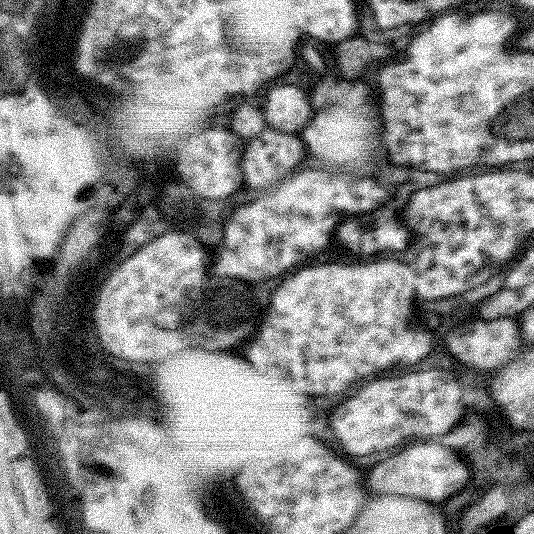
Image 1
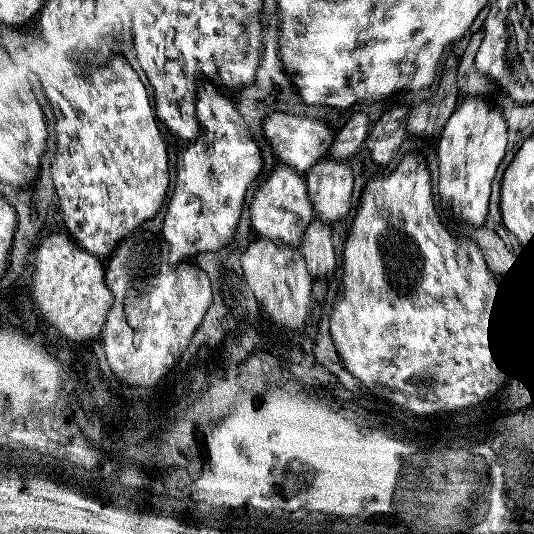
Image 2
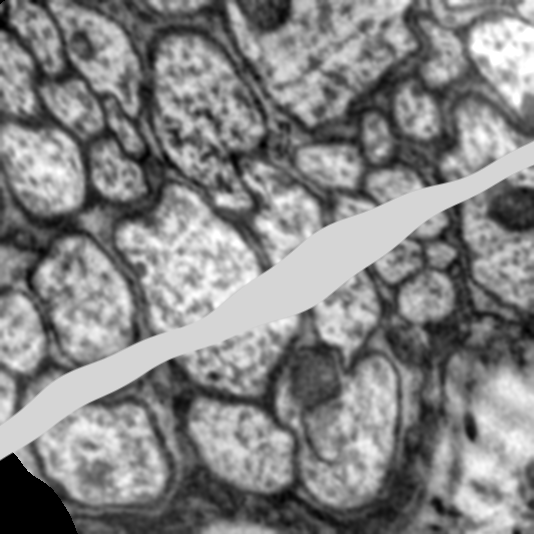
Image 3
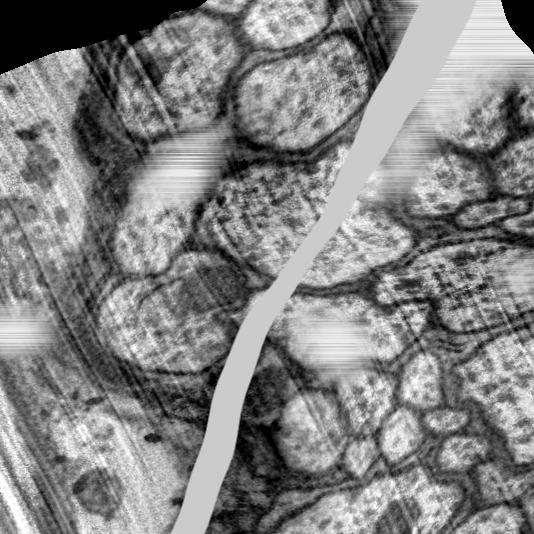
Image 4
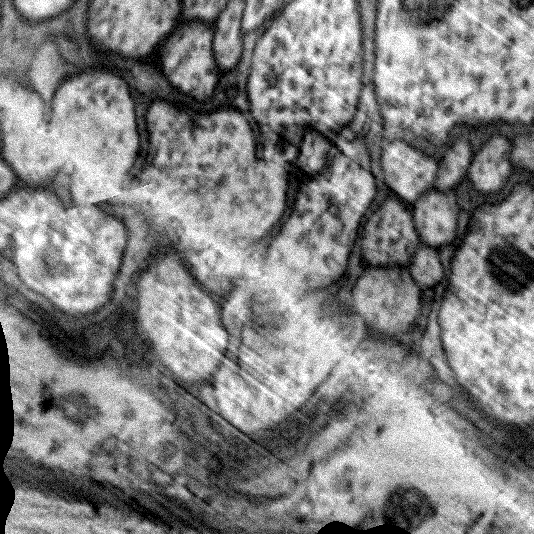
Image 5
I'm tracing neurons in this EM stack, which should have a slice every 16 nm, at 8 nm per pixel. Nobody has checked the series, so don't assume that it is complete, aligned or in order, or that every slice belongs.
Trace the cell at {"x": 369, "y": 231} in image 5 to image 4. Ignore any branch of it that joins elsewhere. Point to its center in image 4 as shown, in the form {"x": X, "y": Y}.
{"x": 363, "y": 400}

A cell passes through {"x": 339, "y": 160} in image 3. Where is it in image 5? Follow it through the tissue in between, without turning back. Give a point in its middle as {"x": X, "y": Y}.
{"x": 409, "y": 173}

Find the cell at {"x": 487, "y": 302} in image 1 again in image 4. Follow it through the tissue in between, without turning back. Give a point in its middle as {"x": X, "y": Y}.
{"x": 476, "y": 216}

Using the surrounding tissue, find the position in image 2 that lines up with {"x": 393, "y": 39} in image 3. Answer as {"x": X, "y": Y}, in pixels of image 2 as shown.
{"x": 422, "y": 63}

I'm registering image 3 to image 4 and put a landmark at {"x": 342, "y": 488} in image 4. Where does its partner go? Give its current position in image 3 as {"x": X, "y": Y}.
{"x": 468, "y": 267}

